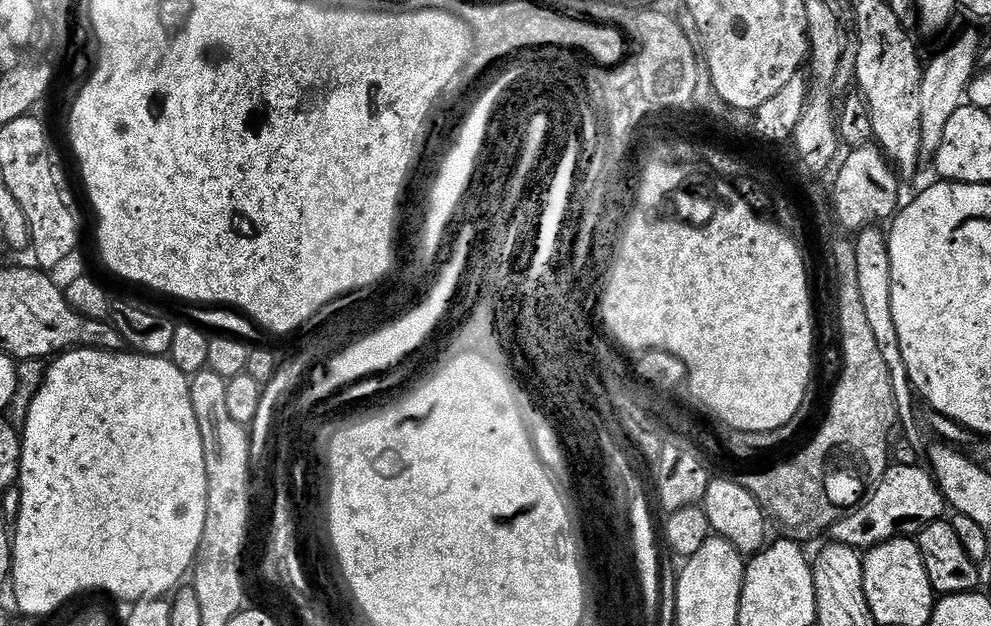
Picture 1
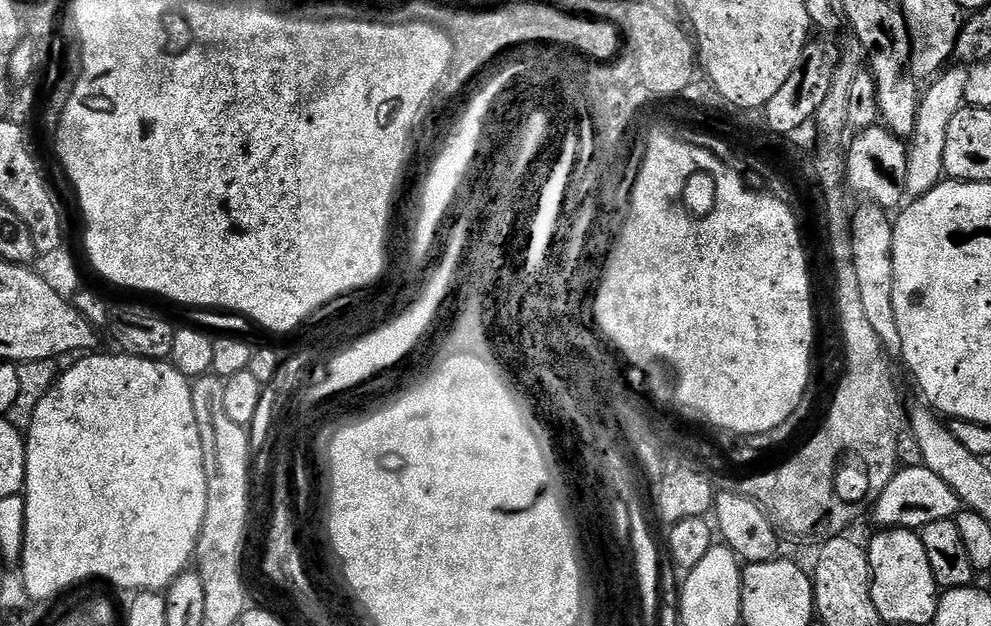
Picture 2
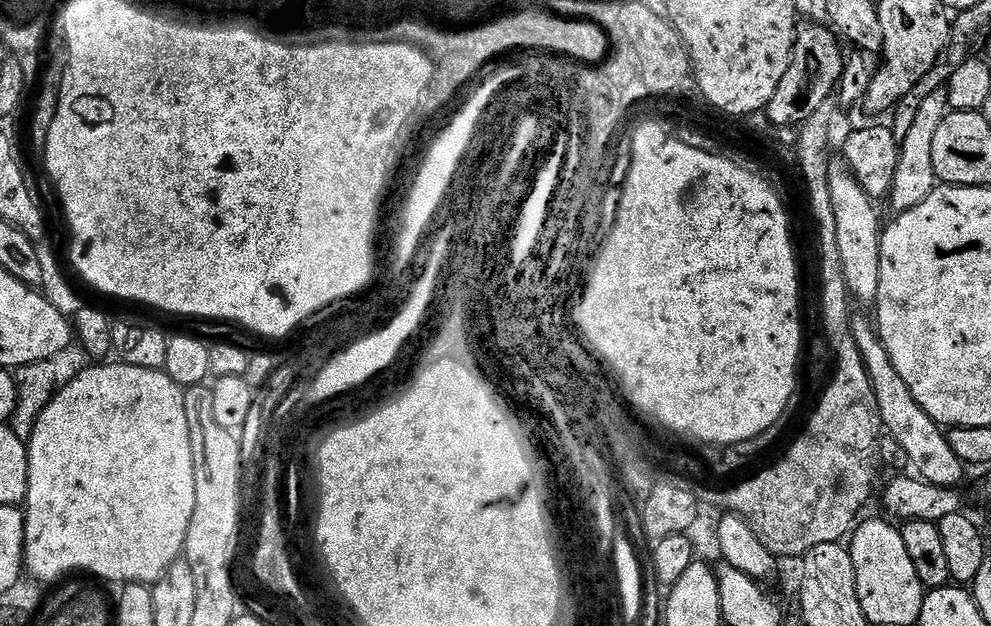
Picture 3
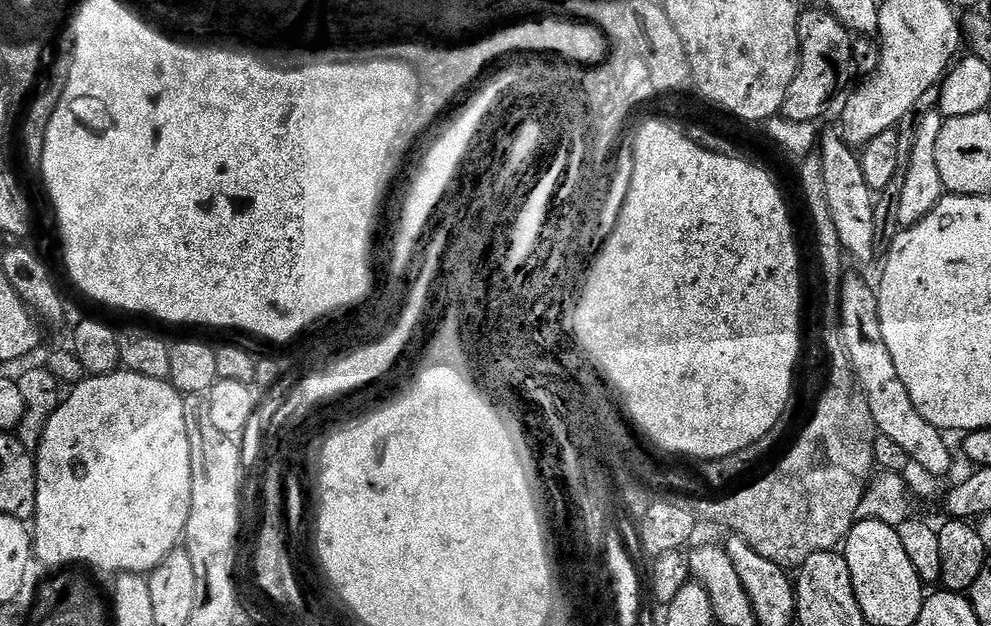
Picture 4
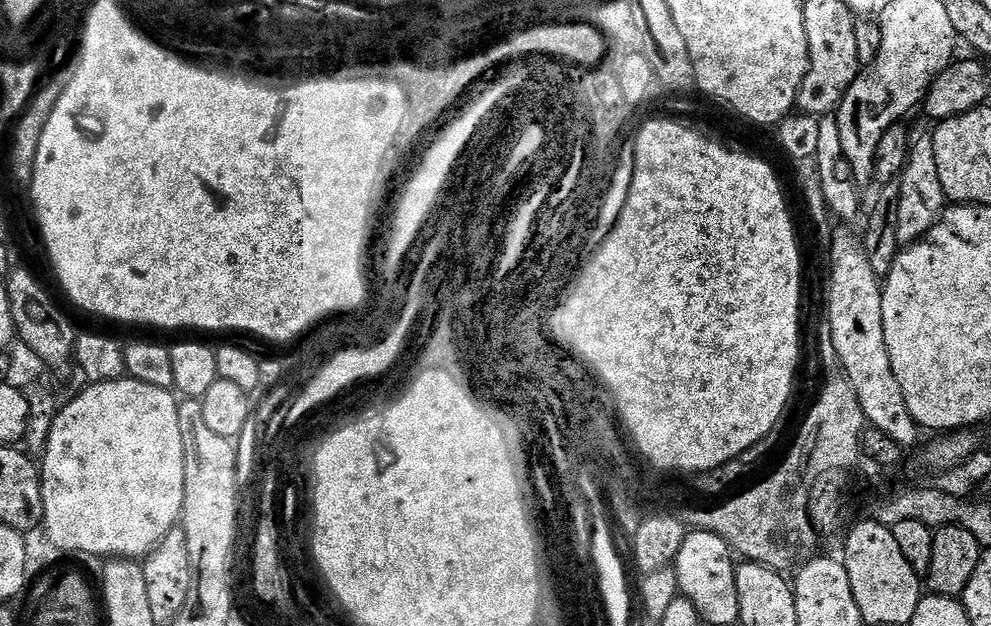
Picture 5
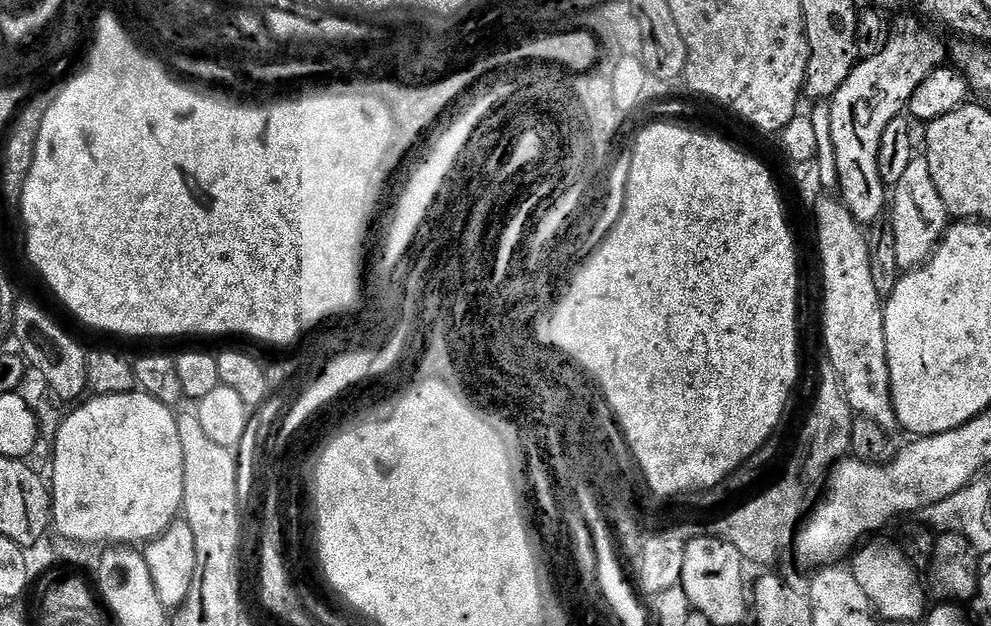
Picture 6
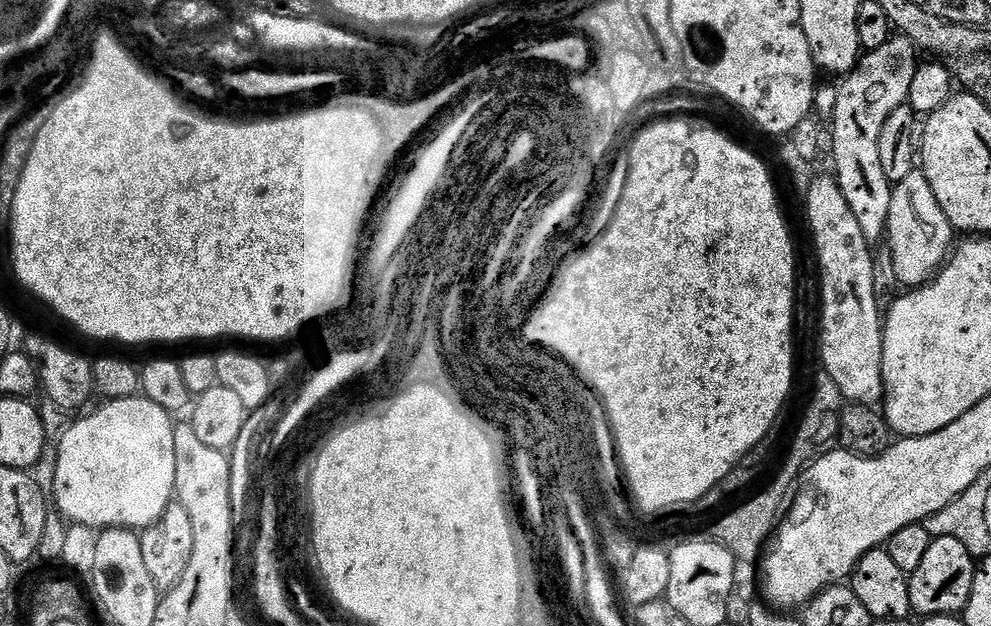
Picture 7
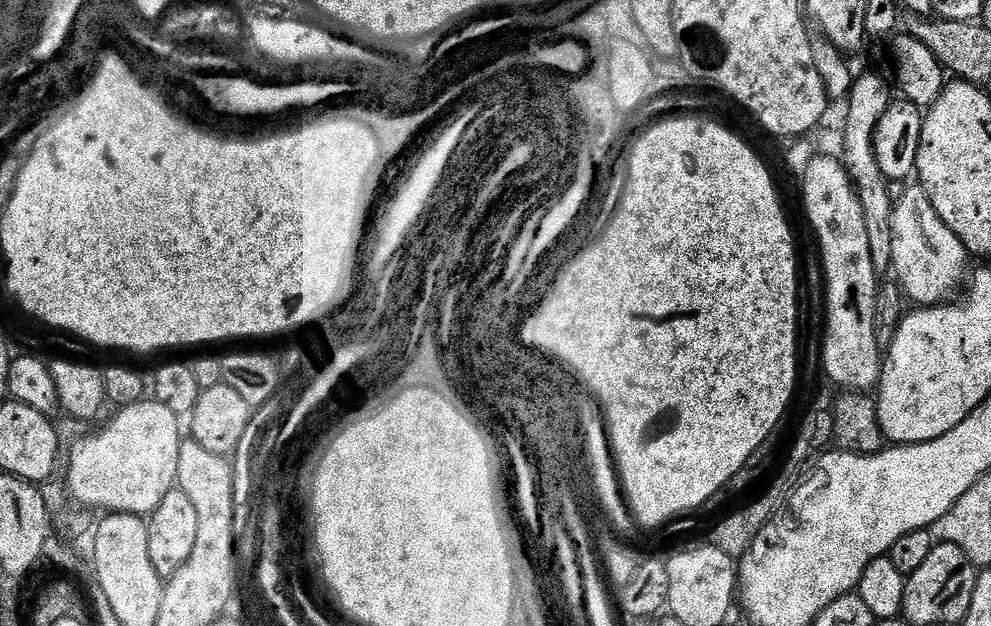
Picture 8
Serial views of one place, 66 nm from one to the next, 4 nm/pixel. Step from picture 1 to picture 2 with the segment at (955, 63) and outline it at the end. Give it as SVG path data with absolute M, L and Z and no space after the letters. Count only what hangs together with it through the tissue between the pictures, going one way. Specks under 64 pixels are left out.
M949 67L947 70L941 71L931 81L933 84L925 92L923 89L922 95L919 97L916 106L916 125L912 131L910 143L907 145L908 161L906 162L904 191L909 197L925 196L927 192L934 190L936 184L941 183L944 176L946 130L950 130L950 118L954 118L954 114L958 114L958 110L965 107L964 87L967 77L967 67Z

